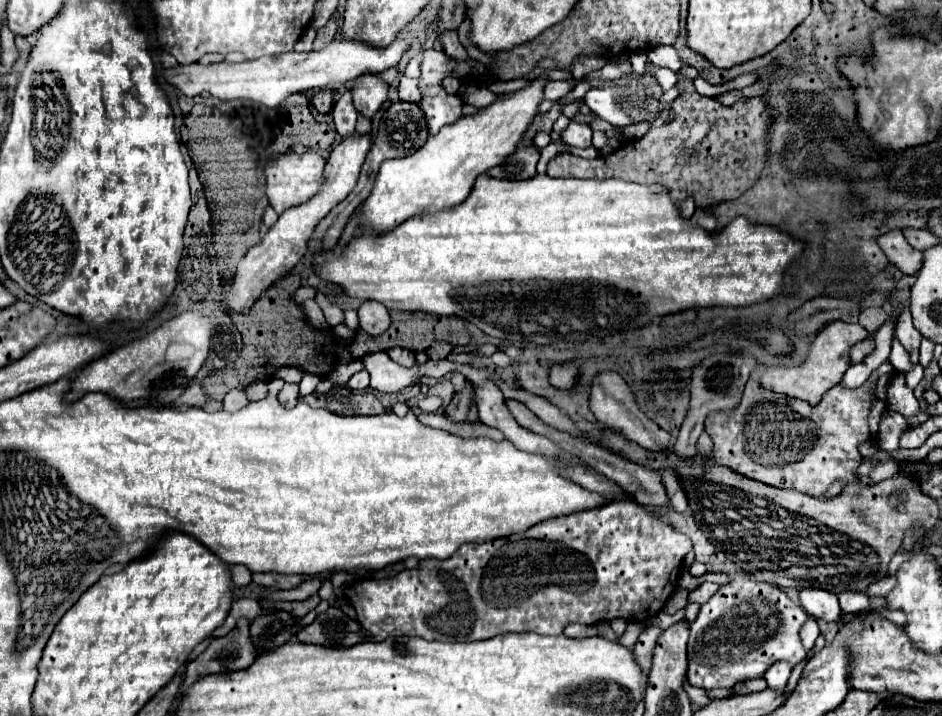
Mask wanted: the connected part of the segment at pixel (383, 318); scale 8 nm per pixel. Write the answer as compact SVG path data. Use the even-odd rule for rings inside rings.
M364 302L358 308L358 318L360 318L360 330L364 330L370 336L378 336L390 326L388 310L378 302Z

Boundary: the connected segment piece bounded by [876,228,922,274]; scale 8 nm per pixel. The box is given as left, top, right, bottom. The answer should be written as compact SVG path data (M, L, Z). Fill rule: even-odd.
M888 230L886 234L878 236L878 246L882 248L882 252L888 256L888 260L902 270L904 274L916 274L916 270L920 270L920 262L922 262L922 252L912 250L908 246L908 242L904 240L900 230Z

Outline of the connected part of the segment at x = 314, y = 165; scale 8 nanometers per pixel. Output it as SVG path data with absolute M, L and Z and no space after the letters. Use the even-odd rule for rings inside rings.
M304 152L304 154L282 154L276 156L272 162L266 164L266 196L272 208L282 214L292 206L300 206L310 200L314 194L320 192L324 186L324 166L326 160L318 152Z

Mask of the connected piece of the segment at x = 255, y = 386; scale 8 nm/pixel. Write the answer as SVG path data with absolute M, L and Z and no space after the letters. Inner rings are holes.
M256 380L256 382L248 384L248 386L244 388L244 392L246 392L246 396L248 396L250 402L252 402L252 400L262 400L262 398L268 396L268 382L266 382L266 380Z

